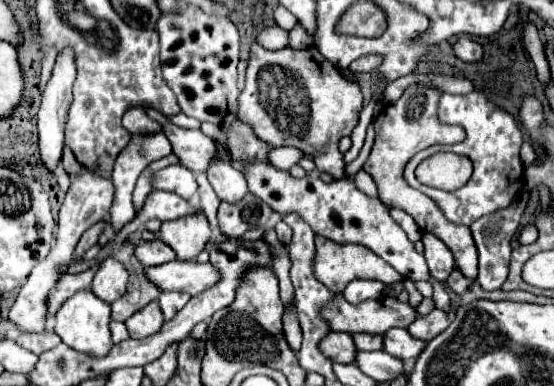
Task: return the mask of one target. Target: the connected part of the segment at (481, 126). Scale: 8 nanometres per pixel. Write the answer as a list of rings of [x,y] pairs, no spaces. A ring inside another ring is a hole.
[[[474,90],[466,96],[454,96],[454,94],[444,94],[440,98],[440,106],[438,106],[438,114],[440,120],[446,124],[460,124],[466,130],[466,138],[460,144],[454,146],[430,146],[426,150],[420,150],[408,164],[404,170],[404,178],[406,182],[420,190],[422,194],[430,196],[440,210],[444,212],[444,216],[454,222],[454,224],[464,224],[470,226],[472,222],[476,222],[480,216],[496,212],[500,208],[506,208],[518,194],[520,190],[510,190],[510,188],[520,188],[522,180],[522,162],[520,162],[520,146],[524,142],[522,136],[522,128],[518,126],[516,118],[504,110],[500,110],[498,106],[494,106],[486,94],[482,90]],[[436,152],[456,152],[456,154],[464,154],[472,160],[474,164],[474,174],[472,178],[458,188],[456,192],[447,192],[440,189],[424,186],[420,182],[414,182],[414,170],[416,166],[422,162],[422,158],[428,158]]]

